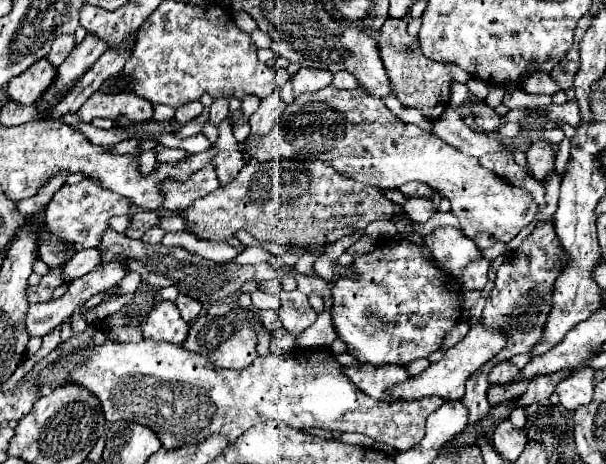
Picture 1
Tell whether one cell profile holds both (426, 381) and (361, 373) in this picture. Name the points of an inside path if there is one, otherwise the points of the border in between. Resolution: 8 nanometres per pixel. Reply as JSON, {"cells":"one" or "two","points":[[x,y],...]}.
{"cells":"two","points":[[384,399],[386,393],[388,392],[388,389],[390,389],[392,385],[400,384],[401,382],[406,382],[410,377]]}

